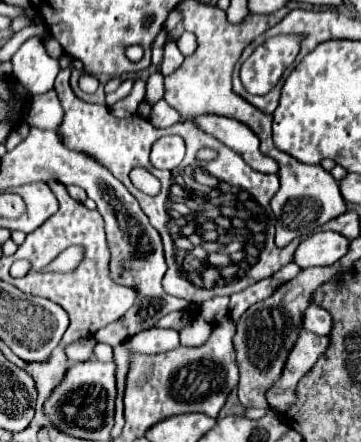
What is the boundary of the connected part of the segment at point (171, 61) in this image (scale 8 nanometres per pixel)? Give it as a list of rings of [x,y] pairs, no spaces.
[[[175,42],[165,44],[165,54],[163,54],[163,64],[161,64],[161,74],[173,74],[179,66],[183,64],[183,54],[175,46]]]

